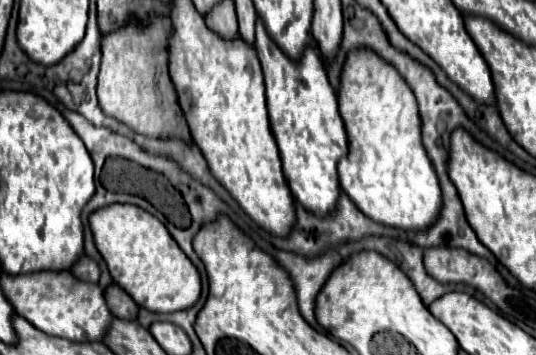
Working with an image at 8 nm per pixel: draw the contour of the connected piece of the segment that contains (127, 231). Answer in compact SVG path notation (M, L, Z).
M112 204L90 214L96 250L102 254L112 280L124 288L138 306L152 312L176 312L194 306L200 298L200 276L178 248L170 232L150 212L134 204Z

